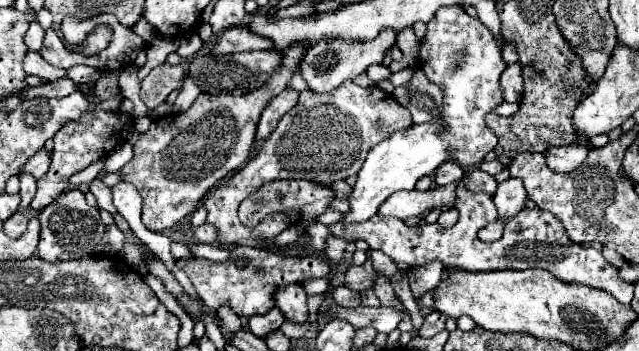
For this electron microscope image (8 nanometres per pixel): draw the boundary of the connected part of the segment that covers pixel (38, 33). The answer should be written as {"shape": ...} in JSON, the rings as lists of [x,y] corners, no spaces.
{"shape":[[[31,22],[29,30],[27,30],[27,34],[25,34],[25,44],[27,44],[27,48],[33,50],[33,52],[39,52],[39,50],[41,50],[41,44],[43,44],[43,34],[45,34],[45,30],[43,30],[37,22]]]}

